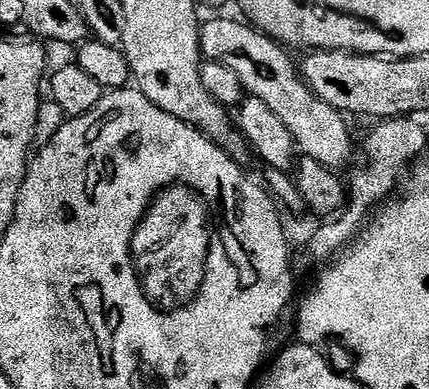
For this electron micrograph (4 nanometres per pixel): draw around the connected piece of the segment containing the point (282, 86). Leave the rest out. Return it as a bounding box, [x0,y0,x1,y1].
[201,20,354,170]

